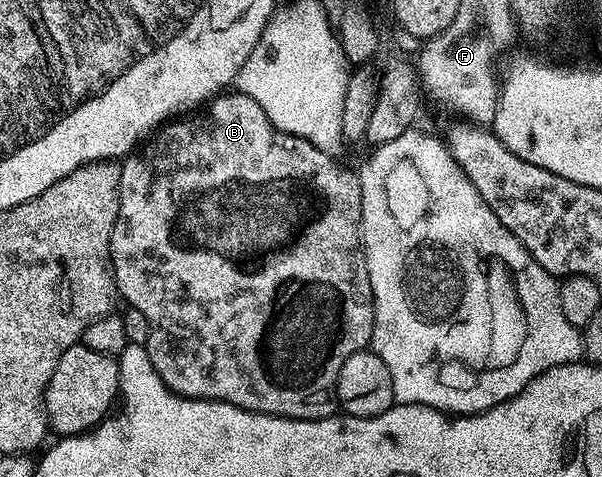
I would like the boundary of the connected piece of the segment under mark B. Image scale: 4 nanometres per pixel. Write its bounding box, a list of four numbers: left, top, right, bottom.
[110,90,374,420]

